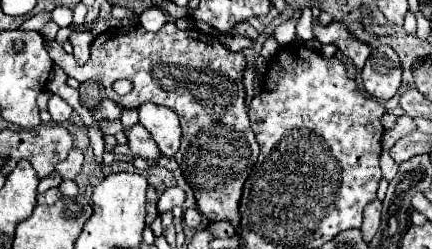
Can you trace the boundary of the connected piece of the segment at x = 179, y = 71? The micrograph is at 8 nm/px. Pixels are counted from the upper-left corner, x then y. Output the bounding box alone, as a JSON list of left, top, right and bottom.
[45,21,259,229]

